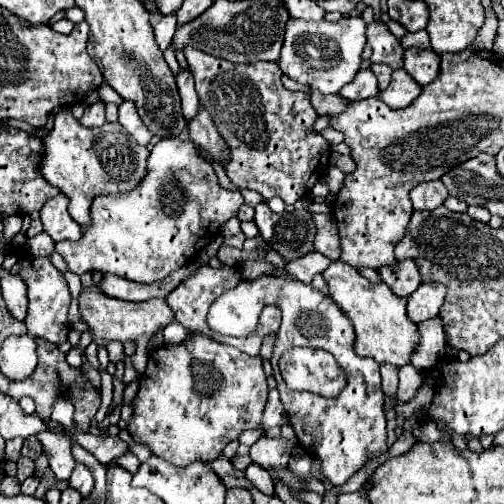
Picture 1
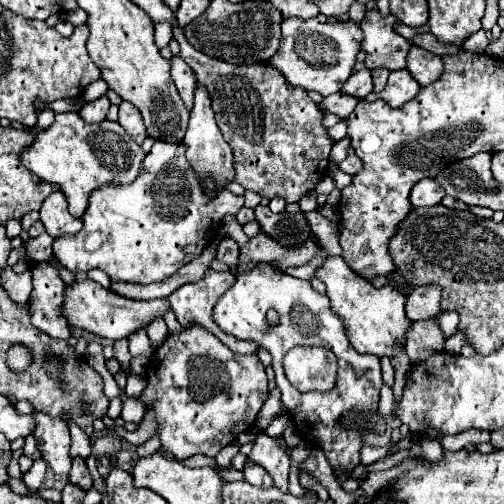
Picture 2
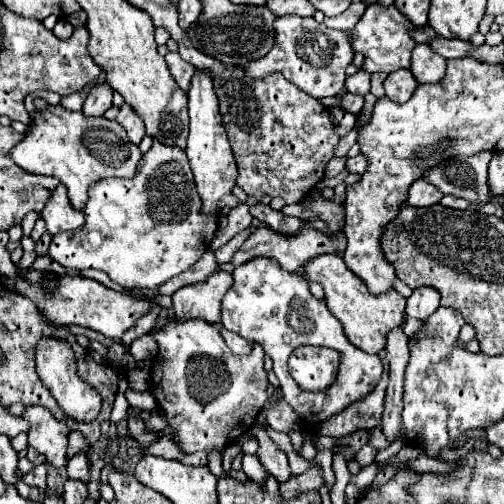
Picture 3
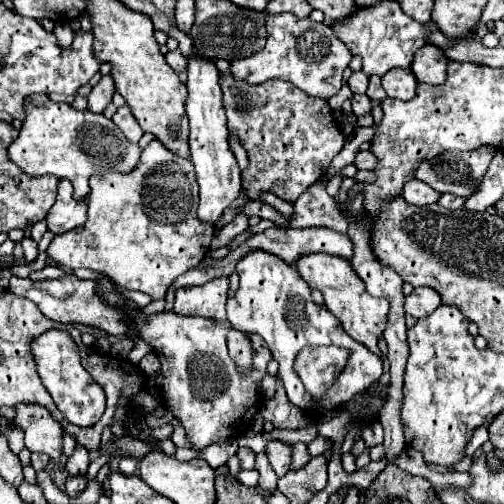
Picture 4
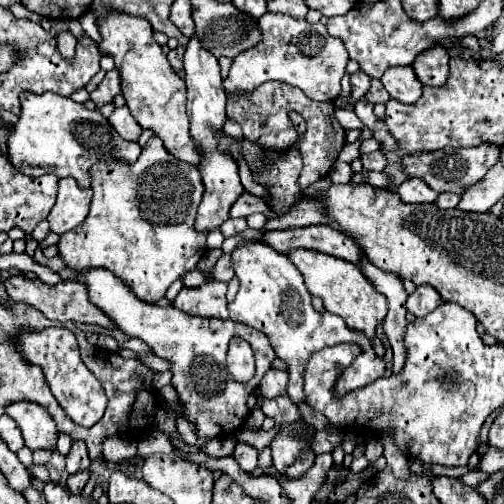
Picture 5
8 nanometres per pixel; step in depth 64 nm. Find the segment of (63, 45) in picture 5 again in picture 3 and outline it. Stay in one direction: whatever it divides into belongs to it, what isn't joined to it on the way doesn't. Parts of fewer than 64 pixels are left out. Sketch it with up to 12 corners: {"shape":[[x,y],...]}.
{"shape":[[58,20],[52,32],[68,40],[74,32],[68,20]]}

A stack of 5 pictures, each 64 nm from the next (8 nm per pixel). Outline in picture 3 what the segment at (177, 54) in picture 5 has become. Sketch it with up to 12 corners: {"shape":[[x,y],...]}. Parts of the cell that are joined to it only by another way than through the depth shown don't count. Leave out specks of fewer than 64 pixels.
{"shape":[[178,52],[166,54],[166,64],[182,90],[188,90],[192,64]]}

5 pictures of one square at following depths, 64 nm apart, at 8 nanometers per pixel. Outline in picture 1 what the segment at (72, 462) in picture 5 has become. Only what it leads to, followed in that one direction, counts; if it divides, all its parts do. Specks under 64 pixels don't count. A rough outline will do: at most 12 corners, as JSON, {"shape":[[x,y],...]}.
{"shape":[[76,462],[68,484],[88,496],[94,488],[92,472]]}

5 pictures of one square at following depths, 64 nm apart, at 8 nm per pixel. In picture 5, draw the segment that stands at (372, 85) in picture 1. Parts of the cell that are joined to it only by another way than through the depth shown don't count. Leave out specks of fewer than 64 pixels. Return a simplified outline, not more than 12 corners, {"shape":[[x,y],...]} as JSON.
{"shape":[[366,72],[350,76],[352,100],[364,98],[370,88],[370,76]]}

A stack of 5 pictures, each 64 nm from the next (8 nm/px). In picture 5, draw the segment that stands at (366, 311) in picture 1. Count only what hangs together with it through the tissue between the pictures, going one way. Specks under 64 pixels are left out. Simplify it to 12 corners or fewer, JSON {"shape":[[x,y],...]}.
{"shape":[[296,248],[288,258],[312,296],[374,338],[388,306],[362,270]]}

